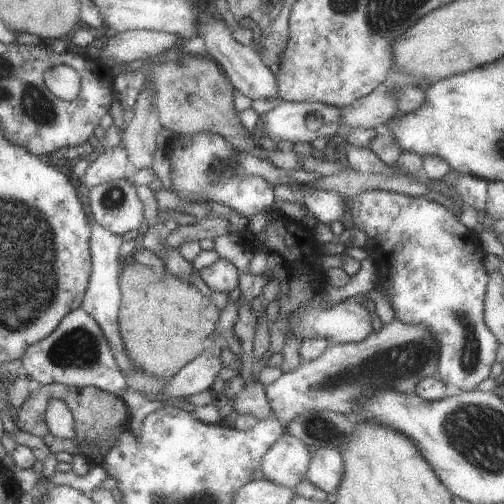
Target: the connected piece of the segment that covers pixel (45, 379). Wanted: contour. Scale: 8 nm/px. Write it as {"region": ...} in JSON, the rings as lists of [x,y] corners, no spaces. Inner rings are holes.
{"region":[[[82,308],[69,312],[46,338],[26,348],[22,358],[23,373],[40,385],[62,383],[70,387],[94,387],[122,397],[125,378],[108,346],[100,325]]]}

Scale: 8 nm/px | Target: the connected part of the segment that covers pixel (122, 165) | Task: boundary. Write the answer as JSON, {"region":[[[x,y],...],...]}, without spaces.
{"region":[[[114,146],[110,150],[104,150],[96,160],[92,160],[81,180],[83,186],[89,189],[116,179],[124,179],[131,169],[128,160],[128,152],[122,146]]]}

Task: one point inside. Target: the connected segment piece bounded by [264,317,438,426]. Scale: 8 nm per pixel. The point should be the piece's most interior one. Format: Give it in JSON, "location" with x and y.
{"location":[398,356]}

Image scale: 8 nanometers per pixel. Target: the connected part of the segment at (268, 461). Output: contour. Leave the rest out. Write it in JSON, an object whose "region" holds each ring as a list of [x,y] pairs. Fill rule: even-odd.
{"region":[[[284,432],[261,458],[262,478],[284,488],[293,488],[308,472],[311,451],[304,440]]]}

